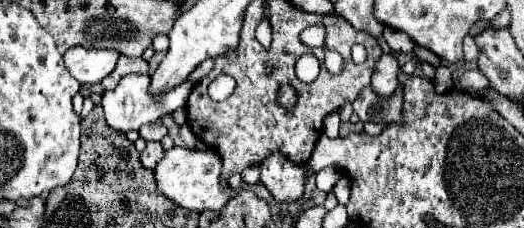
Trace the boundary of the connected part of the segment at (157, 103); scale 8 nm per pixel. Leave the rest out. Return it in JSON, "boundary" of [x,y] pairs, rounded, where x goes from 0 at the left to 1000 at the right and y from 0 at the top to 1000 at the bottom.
{"boundary":[[[252,325],[252,333],[233,342],[218,395],[195,412],[195,474],[198,474],[198,509],[202,509],[202,535],[206,535],[210,561],[218,561],[225,579],[237,579],[237,588],[248,579],[248,570],[267,570],[267,553],[302,535],[317,500],[324,500],[336,474],[355,456],[363,386],[366,386],[366,368],[359,351],[340,368],[336,386],[328,386],[321,404],[309,404],[309,412],[294,412],[286,395],[286,351],[290,351],[286,325],[275,325],[275,333]]]}

